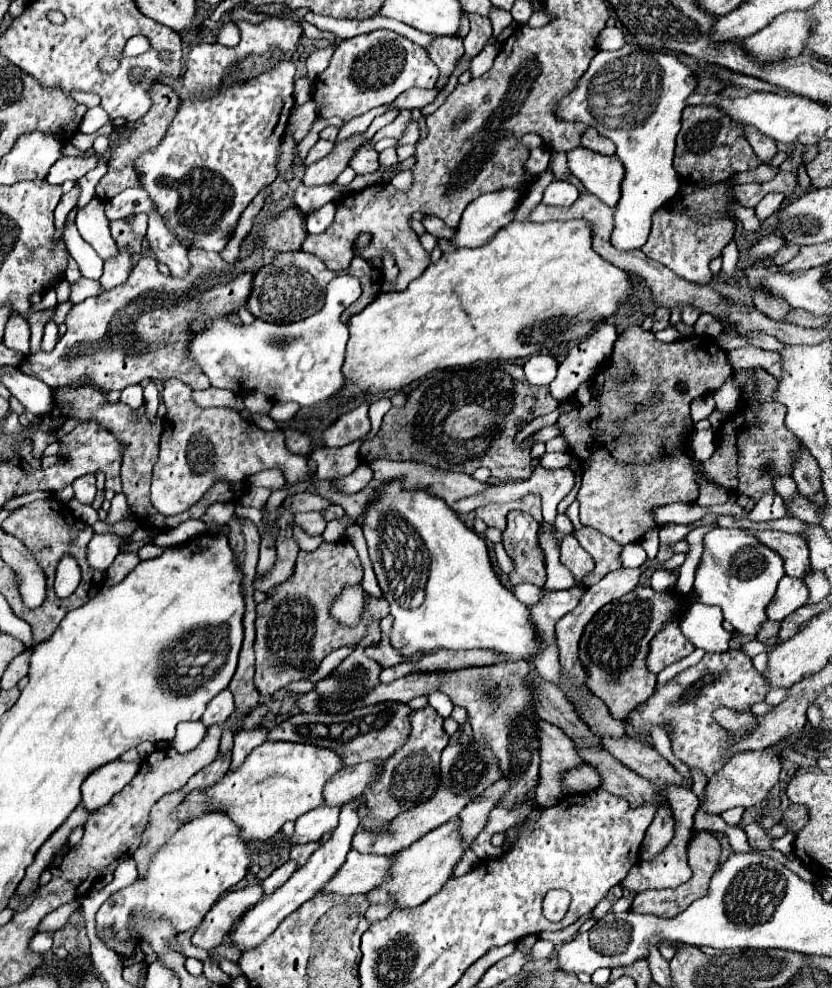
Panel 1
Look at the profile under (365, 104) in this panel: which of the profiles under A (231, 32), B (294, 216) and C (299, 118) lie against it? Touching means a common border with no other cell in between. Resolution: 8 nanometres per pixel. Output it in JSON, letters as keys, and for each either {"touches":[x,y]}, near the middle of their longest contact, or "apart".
{"A":"apart","B":"apart","C":{"touches":[315,107]}}

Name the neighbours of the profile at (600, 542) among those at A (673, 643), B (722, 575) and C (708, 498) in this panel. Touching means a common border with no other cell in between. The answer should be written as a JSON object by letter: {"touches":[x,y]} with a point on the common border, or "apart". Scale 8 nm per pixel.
{"A":"apart","B":"apart","C":"apart"}

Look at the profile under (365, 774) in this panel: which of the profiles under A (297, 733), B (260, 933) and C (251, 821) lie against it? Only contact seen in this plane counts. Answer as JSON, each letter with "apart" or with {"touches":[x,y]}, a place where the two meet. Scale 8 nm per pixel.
{"A":{"touches":[362,761]},"B":{"touches":[351,799]},"C":{"touches":[328,781]}}

